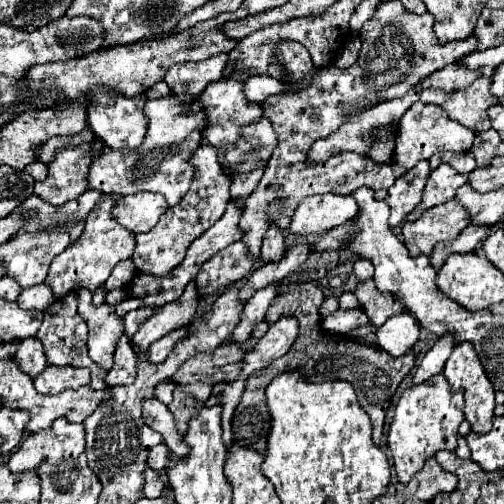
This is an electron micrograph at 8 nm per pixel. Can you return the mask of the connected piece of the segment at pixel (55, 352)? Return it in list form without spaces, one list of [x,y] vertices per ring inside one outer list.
[[[66,294],[64,298],[58,298],[46,312],[44,312],[44,322],[42,322],[42,342],[44,342],[44,350],[46,350],[46,358],[48,364],[56,364],[56,366],[80,366],[80,368],[90,368],[94,374],[96,383],[90,383],[90,387],[94,390],[106,390],[106,370],[100,370],[98,366],[94,366],[94,362],[88,358],[88,350],[86,350],[86,326],[84,320],[80,318],[80,314],[76,312],[78,306],[78,298],[76,294]]]

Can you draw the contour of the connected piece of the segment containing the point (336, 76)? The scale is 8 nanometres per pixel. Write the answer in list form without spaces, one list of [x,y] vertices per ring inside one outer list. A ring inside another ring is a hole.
[[[380,2],[374,18],[366,24],[372,26],[366,26],[362,30],[362,48],[358,60],[344,70],[336,66],[316,68],[302,44],[292,40],[276,42],[274,58],[282,62],[284,70],[284,76],[280,80],[284,84],[296,84],[310,78],[310,84],[304,90],[286,90],[262,102],[264,116],[272,122],[274,132],[278,134],[278,146],[272,152],[260,184],[248,196],[240,218],[240,230],[244,230],[242,242],[248,246],[248,256],[252,260],[260,258],[262,236],[268,224],[264,210],[270,200],[286,200],[284,216],[278,220],[280,228],[286,230],[294,208],[302,202],[304,196],[326,192],[350,194],[352,190],[356,190],[356,186],[380,190],[394,184],[396,176],[390,164],[376,164],[358,154],[334,154],[326,162],[308,162],[308,150],[318,138],[328,138],[344,122],[348,122],[352,114],[362,114],[364,110],[368,110],[368,102],[386,102],[406,96],[408,90],[412,90],[432,72],[460,60],[476,48],[476,38],[472,36],[458,42],[448,42],[448,46],[440,46],[436,42],[436,36],[432,34],[432,16],[408,14],[404,6],[400,6],[400,2]]]

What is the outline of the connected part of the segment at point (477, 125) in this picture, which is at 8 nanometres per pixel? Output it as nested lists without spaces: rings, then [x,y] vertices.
[[[480,76],[472,82],[472,86],[452,94],[444,94],[435,88],[425,89],[420,95],[420,101],[424,104],[442,106],[448,112],[450,120],[456,120],[474,132],[484,132],[490,128],[486,110],[498,104],[498,98],[490,94],[488,86],[490,76]]]

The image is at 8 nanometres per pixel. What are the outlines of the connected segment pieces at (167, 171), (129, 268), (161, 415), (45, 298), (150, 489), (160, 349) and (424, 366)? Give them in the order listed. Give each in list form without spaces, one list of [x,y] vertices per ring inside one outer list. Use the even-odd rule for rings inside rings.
[[[170,94],[166,98],[148,100],[144,106],[144,112],[148,116],[148,132],[140,148],[136,150],[106,150],[96,162],[92,162],[88,172],[88,188],[98,190],[104,194],[134,194],[140,190],[158,192],[166,198],[168,206],[176,206],[180,198],[188,192],[188,186],[192,182],[192,166],[188,166],[188,158],[192,156],[192,150],[196,150],[196,142],[202,138],[204,130],[204,112],[200,110],[200,102],[196,102],[190,94]]]
[[[126,259],[118,262],[113,268],[108,280],[104,282],[106,290],[116,290],[116,288],[122,288],[124,284],[128,284],[136,274],[136,268],[132,260]]]
[[[144,398],[142,400],[142,416],[144,422],[162,434],[162,438],[166,440],[164,444],[168,446],[172,458],[180,458],[180,454],[184,454],[184,442],[180,442],[180,434],[176,434],[176,426],[172,422],[172,414],[170,410],[156,398]]]
[[[38,284],[38,286],[22,290],[16,304],[20,304],[22,308],[30,308],[30,310],[46,310],[54,300],[56,298],[52,290],[46,284]]]
[[[146,468],[144,470],[144,476],[146,476],[146,482],[144,482],[144,498],[158,498],[164,490],[164,482],[160,480],[160,474]]]
[[[172,330],[170,334],[166,334],[164,338],[160,338],[160,340],[156,340],[156,342],[152,342],[152,346],[148,348],[148,360],[150,362],[164,362],[164,358],[170,354],[170,350],[172,350],[172,346],[180,340],[180,338],[184,338],[184,334],[188,334],[186,330]]]
[[[450,334],[440,336],[440,338],[434,342],[434,346],[432,346],[432,348],[424,354],[424,358],[420,360],[418,370],[416,370],[416,374],[414,374],[414,380],[416,380],[416,382],[424,382],[424,380],[428,380],[432,374],[440,374],[442,368],[444,368],[444,362],[448,360],[448,356],[450,356],[450,352],[452,352],[452,348],[454,348],[452,336],[450,336]]]

